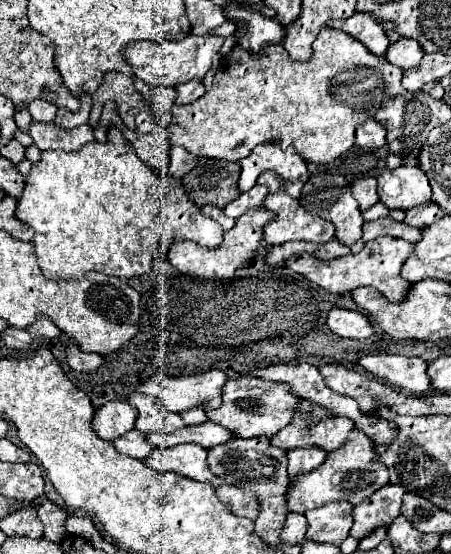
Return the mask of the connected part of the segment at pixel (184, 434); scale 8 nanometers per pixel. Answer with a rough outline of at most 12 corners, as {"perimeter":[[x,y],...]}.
{"perimeter":[[215,424],[185,426],[175,434],[147,434],[155,446],[221,446],[235,436]]}

